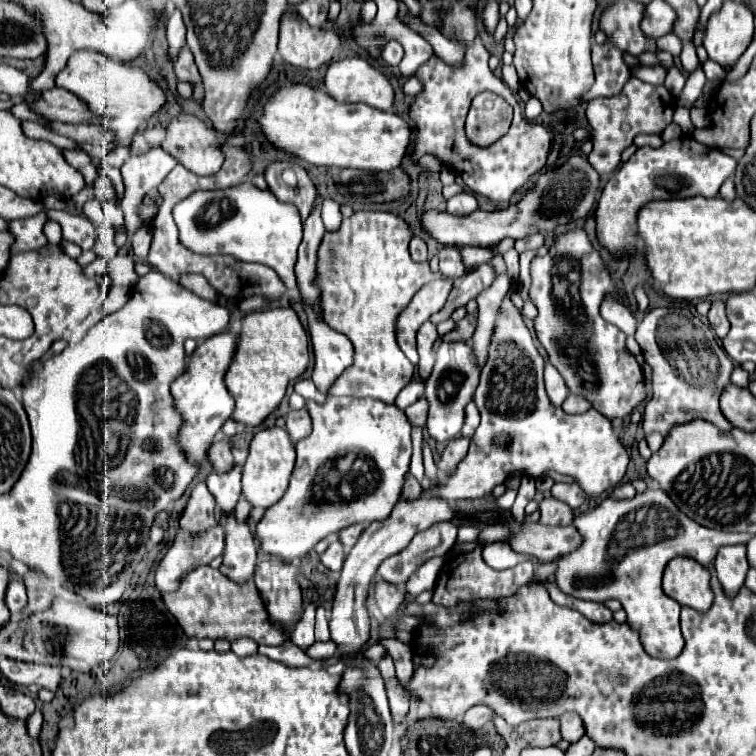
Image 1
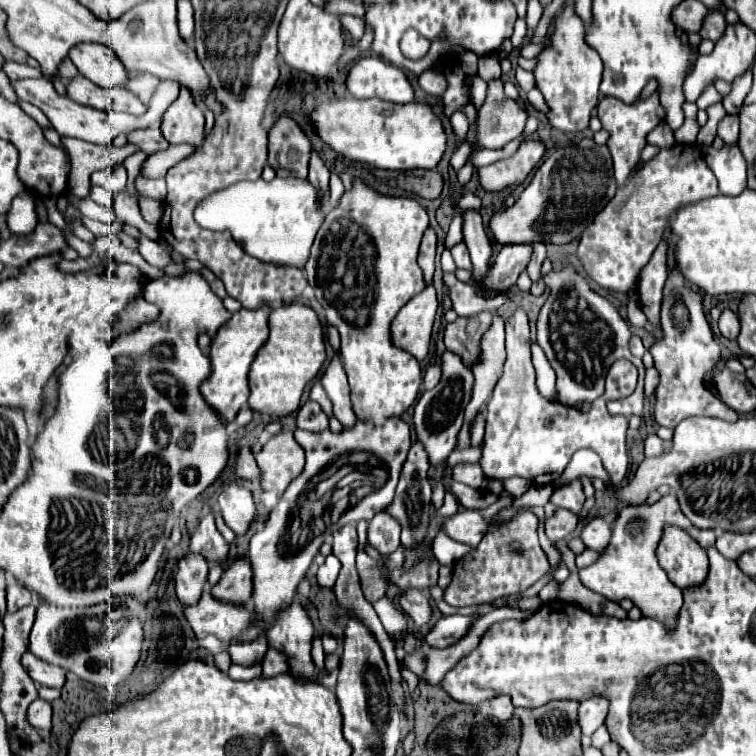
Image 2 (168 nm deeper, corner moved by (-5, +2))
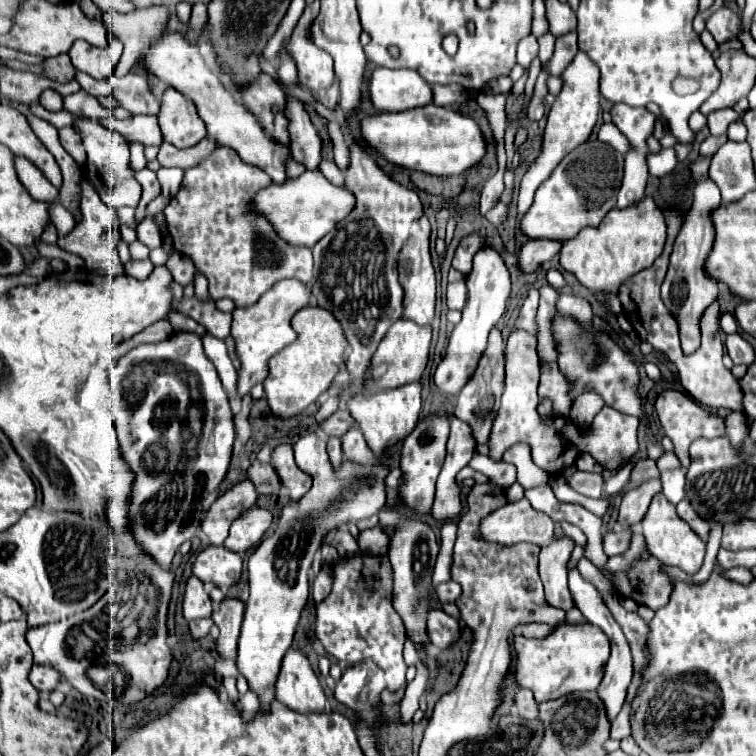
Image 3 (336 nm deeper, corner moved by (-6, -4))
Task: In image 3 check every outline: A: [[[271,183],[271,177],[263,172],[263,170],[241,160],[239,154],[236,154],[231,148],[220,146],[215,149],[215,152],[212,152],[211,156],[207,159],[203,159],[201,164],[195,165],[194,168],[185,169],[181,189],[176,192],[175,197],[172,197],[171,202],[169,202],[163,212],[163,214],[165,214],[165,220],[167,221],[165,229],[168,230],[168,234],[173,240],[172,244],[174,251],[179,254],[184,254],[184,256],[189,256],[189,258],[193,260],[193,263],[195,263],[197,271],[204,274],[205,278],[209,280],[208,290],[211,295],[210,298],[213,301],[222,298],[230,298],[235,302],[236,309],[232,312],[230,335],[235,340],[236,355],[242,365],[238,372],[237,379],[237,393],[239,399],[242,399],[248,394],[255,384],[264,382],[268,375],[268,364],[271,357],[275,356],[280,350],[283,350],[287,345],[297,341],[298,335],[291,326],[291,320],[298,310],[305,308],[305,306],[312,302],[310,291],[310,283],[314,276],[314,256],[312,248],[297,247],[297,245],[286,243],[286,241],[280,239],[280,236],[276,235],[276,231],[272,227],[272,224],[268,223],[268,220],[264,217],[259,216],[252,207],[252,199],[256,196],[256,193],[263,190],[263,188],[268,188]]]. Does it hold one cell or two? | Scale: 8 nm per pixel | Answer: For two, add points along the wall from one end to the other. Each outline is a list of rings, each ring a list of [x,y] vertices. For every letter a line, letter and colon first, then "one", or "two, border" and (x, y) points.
A: two, border (309, 285), (295, 278), (280, 279), (251, 305), (236, 308)

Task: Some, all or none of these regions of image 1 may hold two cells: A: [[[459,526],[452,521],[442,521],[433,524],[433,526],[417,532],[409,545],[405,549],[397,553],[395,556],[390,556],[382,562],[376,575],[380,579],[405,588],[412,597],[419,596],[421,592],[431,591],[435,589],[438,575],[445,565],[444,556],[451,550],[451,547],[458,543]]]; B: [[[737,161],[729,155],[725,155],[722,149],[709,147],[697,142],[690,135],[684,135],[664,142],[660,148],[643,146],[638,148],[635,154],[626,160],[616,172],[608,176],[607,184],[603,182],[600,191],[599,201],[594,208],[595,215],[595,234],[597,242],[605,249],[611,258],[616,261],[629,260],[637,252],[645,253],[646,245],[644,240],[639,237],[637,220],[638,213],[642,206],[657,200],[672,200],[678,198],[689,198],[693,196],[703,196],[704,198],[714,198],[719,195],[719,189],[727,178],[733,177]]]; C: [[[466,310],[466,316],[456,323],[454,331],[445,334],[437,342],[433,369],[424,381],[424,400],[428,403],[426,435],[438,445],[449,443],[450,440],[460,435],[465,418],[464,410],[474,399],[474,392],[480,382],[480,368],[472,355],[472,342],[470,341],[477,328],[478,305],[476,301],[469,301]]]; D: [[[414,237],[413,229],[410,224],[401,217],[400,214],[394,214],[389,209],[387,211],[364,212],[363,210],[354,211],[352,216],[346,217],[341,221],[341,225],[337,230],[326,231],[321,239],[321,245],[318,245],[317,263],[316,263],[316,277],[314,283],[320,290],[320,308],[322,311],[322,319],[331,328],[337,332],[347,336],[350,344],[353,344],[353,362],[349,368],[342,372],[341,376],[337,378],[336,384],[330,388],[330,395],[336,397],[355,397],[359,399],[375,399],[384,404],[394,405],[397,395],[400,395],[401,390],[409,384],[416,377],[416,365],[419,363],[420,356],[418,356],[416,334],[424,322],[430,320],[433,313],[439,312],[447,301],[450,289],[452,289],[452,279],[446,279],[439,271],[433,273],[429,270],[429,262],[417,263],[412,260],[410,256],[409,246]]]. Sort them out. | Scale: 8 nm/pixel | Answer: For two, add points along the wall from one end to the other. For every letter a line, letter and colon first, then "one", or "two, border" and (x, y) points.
A: two, border (443, 557), (436, 556), (423, 563), (408, 578), (404, 586)
B: one
C: two, border (440, 340), (448, 340), (450, 342), (469, 341)
D: two, border (445, 279), (432, 279), (424, 284), (396, 318), (395, 337), (398, 347), (415, 365)

